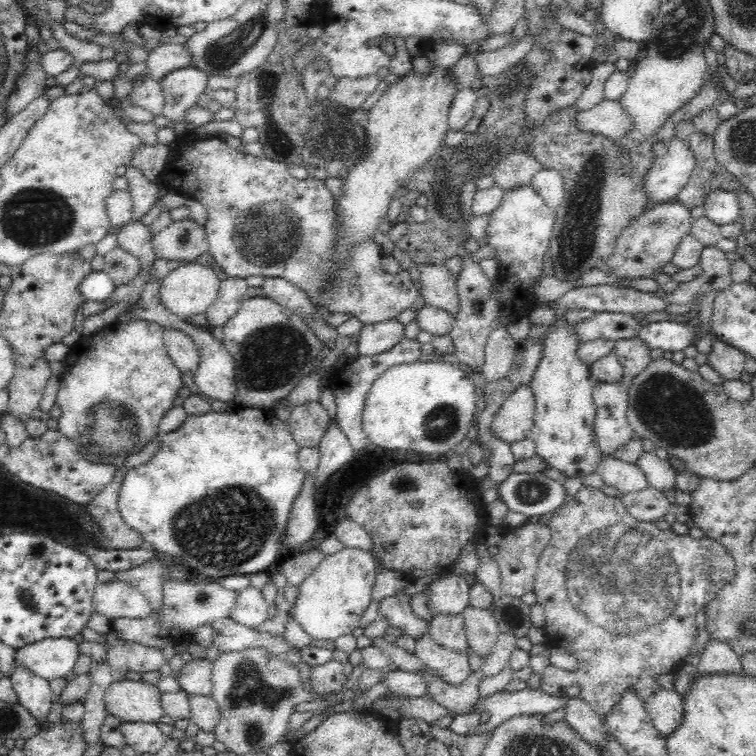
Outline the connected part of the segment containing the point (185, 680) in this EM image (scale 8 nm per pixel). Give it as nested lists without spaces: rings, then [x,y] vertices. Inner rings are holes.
[[[192,659],[181,666],[175,678],[186,694],[210,695],[213,689],[213,661]]]

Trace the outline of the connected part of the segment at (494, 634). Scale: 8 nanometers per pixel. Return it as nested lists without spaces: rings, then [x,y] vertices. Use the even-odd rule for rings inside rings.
[[[468,605],[461,614],[469,648],[479,654],[483,661],[486,660],[492,654],[492,648],[501,634],[491,609],[479,609]]]

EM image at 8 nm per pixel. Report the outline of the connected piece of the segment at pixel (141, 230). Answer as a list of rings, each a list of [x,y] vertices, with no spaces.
[[[130,220],[116,234],[118,239],[117,246],[126,249],[136,258],[139,258],[141,268],[148,270],[152,266],[154,258],[157,258],[151,245],[153,236],[150,227],[141,221],[132,222]]]

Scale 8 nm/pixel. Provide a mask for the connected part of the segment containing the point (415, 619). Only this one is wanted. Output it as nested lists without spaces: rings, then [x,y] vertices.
[[[403,590],[380,600],[378,617],[386,617],[392,627],[399,628],[402,634],[415,640],[429,635],[427,622],[412,611],[410,598],[406,597]]]

